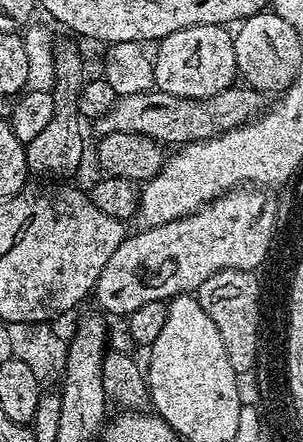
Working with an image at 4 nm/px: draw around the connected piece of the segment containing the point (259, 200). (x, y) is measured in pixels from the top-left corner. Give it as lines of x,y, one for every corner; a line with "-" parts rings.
241,186
224,196
218,196
210,204
205,204
196,212
178,218
174,222
166,222
162,226
144,228
133,234
125,235
124,240
110,254
110,262
102,270
94,289
94,301
101,313
112,318
127,318
138,306
146,306
146,302
171,301
173,296
195,293
214,274
222,270
259,269
259,264
268,256
274,245
274,203
263,196
263,191

